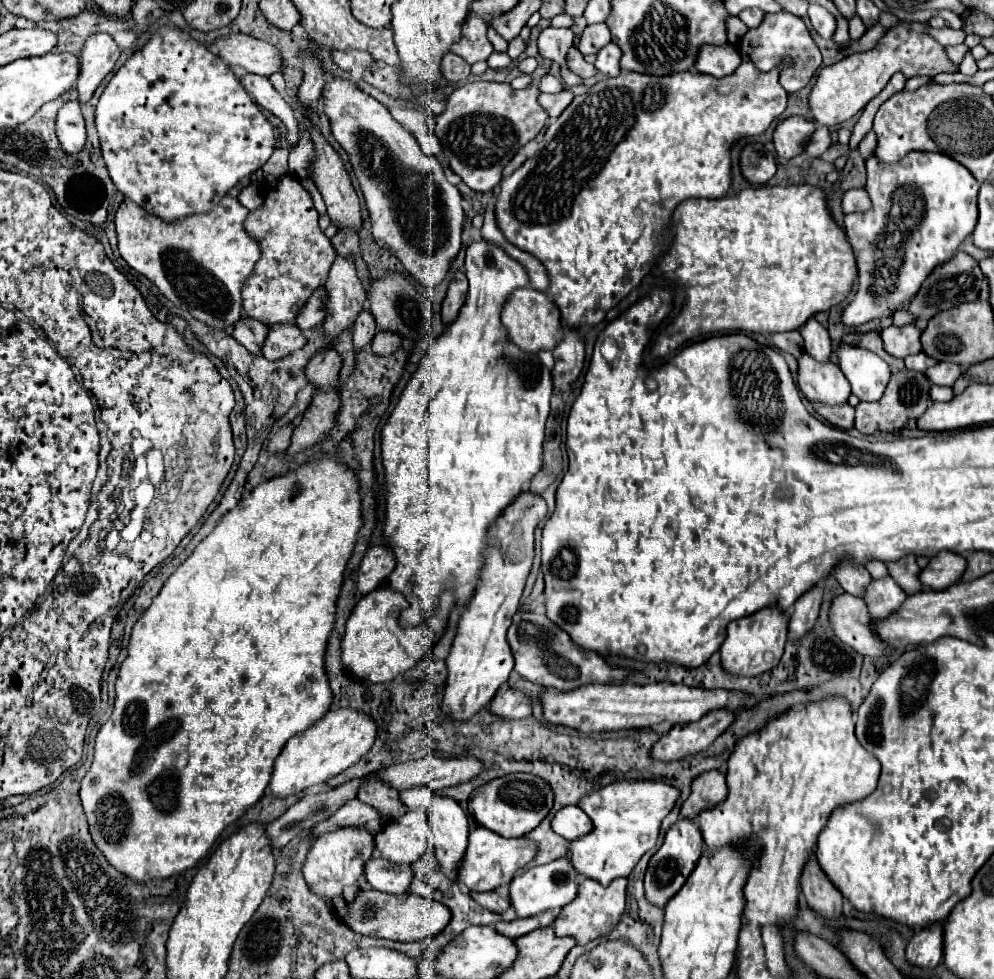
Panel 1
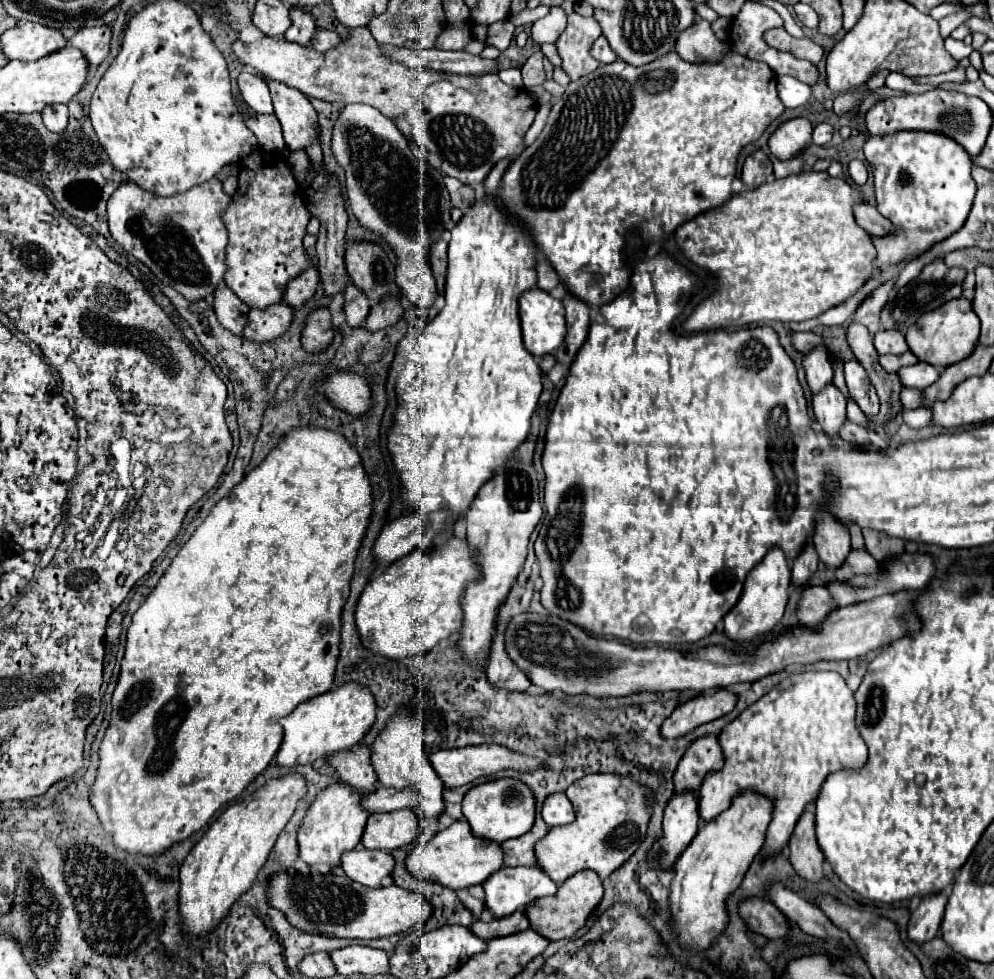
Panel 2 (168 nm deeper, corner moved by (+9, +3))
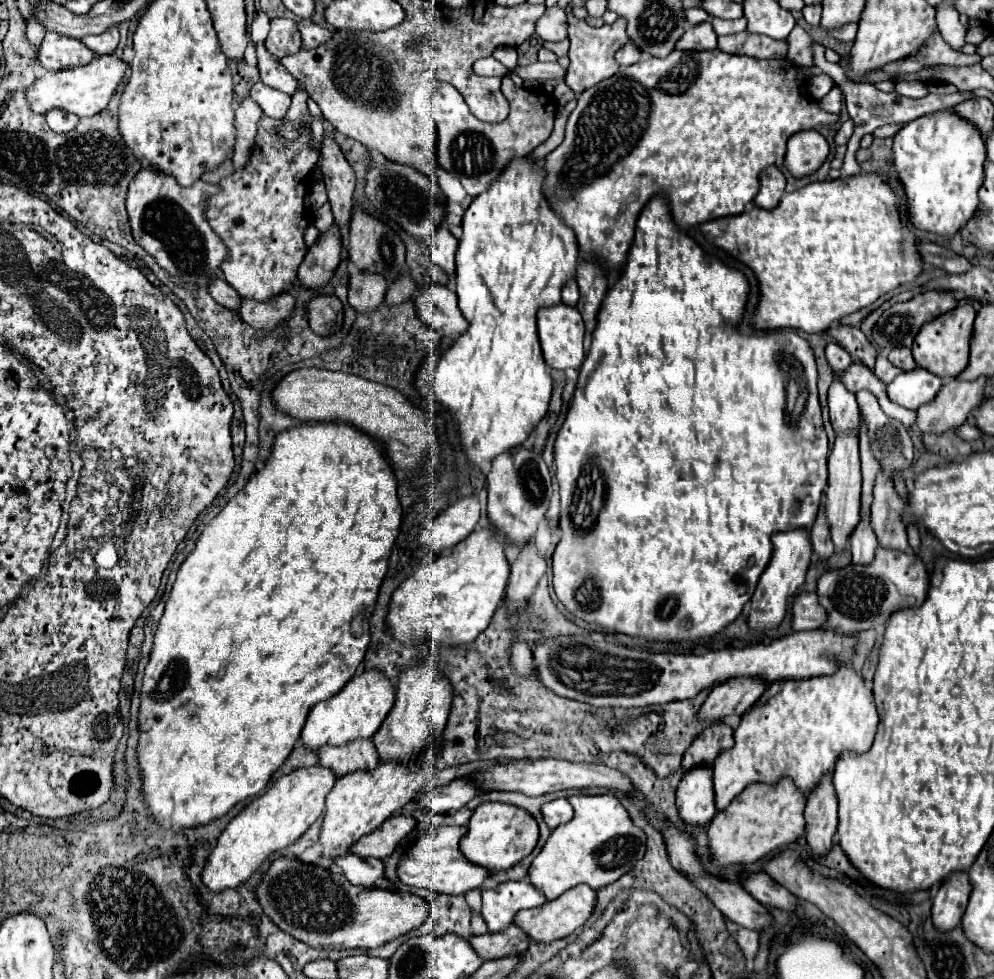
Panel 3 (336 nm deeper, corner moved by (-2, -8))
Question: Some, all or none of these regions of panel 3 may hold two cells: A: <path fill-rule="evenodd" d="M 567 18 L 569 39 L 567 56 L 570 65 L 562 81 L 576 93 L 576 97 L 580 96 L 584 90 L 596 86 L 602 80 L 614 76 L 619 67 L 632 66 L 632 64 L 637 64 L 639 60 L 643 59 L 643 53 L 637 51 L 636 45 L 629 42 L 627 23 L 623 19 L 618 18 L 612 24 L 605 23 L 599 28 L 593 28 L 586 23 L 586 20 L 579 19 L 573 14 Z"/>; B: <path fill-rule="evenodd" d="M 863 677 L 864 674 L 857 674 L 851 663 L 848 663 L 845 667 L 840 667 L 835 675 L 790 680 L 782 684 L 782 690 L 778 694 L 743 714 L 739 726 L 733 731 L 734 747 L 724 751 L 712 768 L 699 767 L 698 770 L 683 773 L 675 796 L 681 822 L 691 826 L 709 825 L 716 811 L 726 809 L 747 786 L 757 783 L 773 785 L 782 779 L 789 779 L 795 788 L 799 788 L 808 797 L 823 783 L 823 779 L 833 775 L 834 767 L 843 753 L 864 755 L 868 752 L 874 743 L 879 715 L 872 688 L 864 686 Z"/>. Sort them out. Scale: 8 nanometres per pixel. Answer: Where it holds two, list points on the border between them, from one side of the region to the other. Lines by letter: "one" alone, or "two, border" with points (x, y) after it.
A: two, border (628, 42), (622, 45), (613, 55), (619, 66)
B: two, border (711, 768), (714, 805), (717, 810)

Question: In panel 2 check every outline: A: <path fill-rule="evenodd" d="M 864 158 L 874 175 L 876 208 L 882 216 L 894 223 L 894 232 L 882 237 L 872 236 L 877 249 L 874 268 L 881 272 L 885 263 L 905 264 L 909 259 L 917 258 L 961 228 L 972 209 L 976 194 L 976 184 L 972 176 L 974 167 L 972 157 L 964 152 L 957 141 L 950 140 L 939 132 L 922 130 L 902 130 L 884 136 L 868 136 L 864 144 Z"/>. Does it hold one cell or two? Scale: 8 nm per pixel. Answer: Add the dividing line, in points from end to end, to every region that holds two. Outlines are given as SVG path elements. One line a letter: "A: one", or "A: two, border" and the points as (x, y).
A: one

